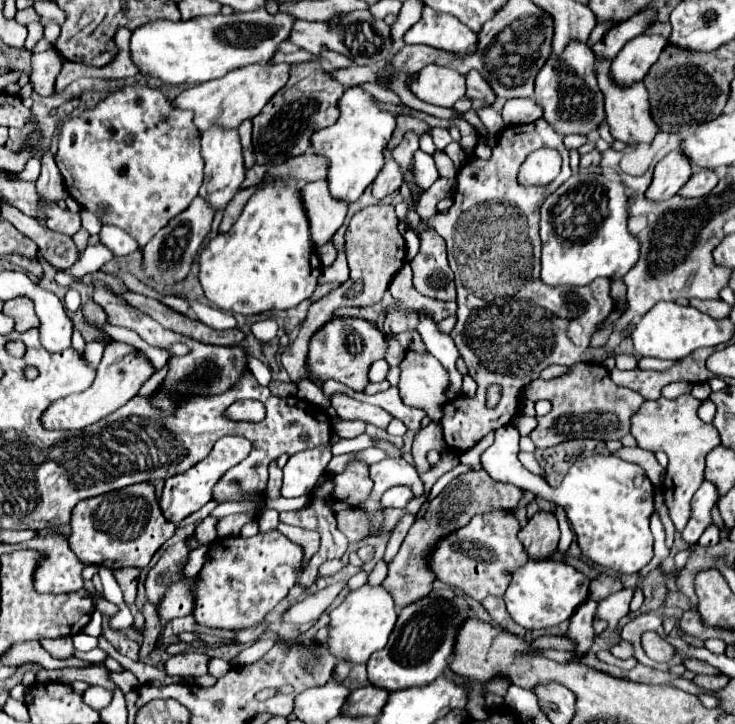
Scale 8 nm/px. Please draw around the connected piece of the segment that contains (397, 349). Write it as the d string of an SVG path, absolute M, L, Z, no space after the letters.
M385 337L388 343L388 349L386 350L385 360L392 366L399 366L405 356L405 351L401 345L393 339Z

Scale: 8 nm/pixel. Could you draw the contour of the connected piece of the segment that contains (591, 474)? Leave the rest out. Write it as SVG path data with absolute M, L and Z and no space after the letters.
M586 457L570 467L560 487L550 487L542 477L530 479L530 491L560 505L578 537L580 551L592 563L616 573L638 573L654 557L650 515L654 511L652 483L644 469L620 457Z

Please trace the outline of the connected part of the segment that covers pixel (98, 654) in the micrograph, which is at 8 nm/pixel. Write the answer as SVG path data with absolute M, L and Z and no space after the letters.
M98 647L98 649L92 649L92 651L88 651L88 653L76 651L76 657L78 657L78 659L84 659L84 661L90 661L90 663L102 663L102 661L108 657L108 653Z

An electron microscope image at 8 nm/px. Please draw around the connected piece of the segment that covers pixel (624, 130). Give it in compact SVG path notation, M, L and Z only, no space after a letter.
M600 57L596 61L596 79L598 79L600 91L604 93L606 121L610 125L614 139L620 139L626 143L650 143L654 139L654 135L658 133L658 127L650 117L648 91L646 91L644 83L634 83L630 87L618 87L618 83L614 83L614 79L610 79L610 65L612 65L612 59Z

